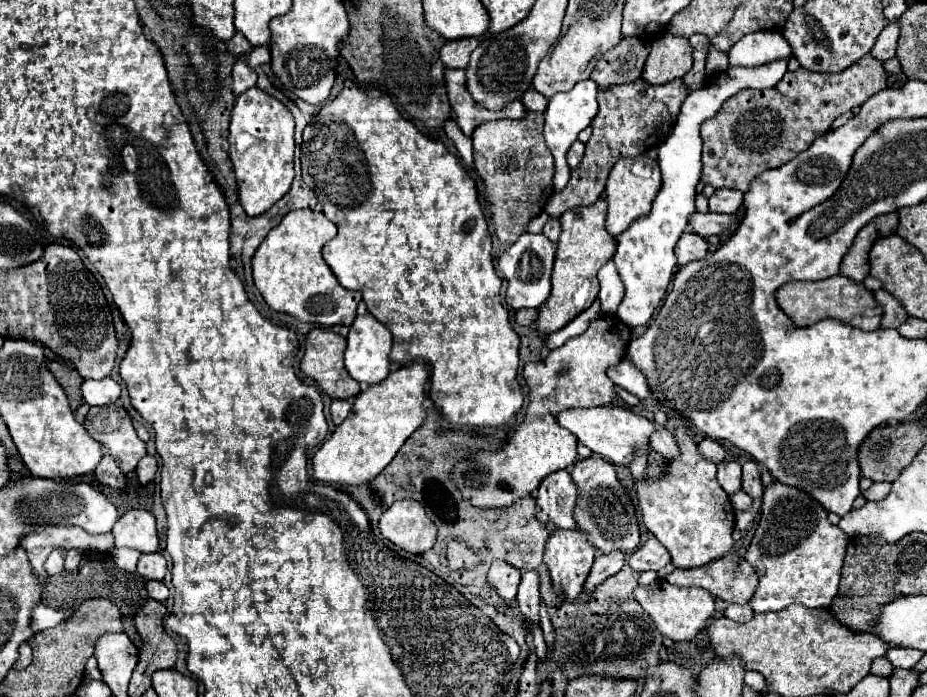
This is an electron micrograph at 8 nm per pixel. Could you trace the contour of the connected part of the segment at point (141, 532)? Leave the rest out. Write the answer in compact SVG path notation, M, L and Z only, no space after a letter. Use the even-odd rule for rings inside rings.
M148 510L126 512L112 528L114 548L134 548L140 552L158 552L156 520Z

